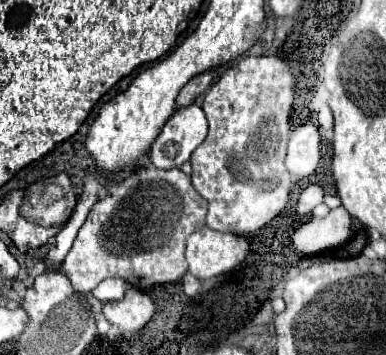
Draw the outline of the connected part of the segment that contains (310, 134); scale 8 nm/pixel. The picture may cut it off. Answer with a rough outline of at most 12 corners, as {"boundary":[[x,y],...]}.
{"boundary":[[313,123],[289,137],[285,165],[311,175],[321,157],[321,133]]}

